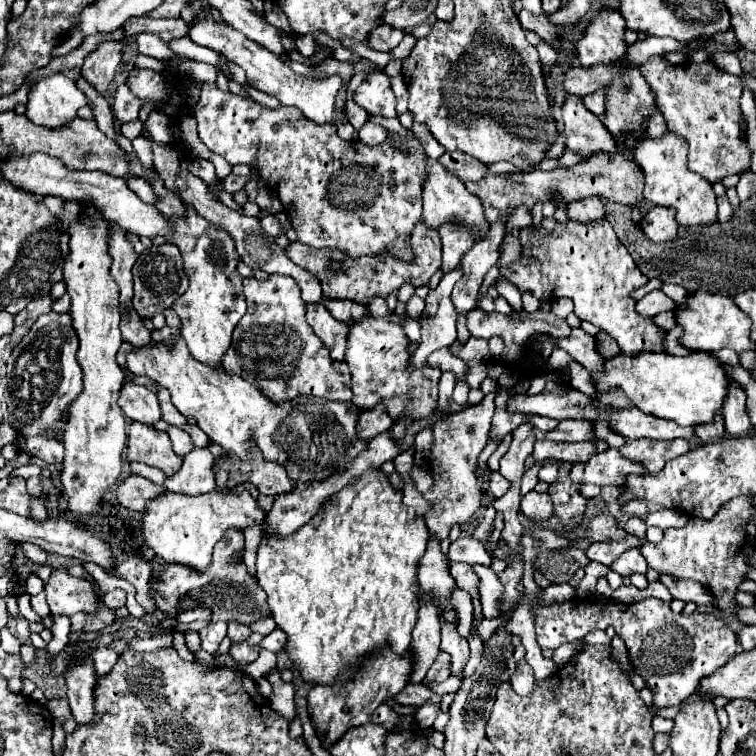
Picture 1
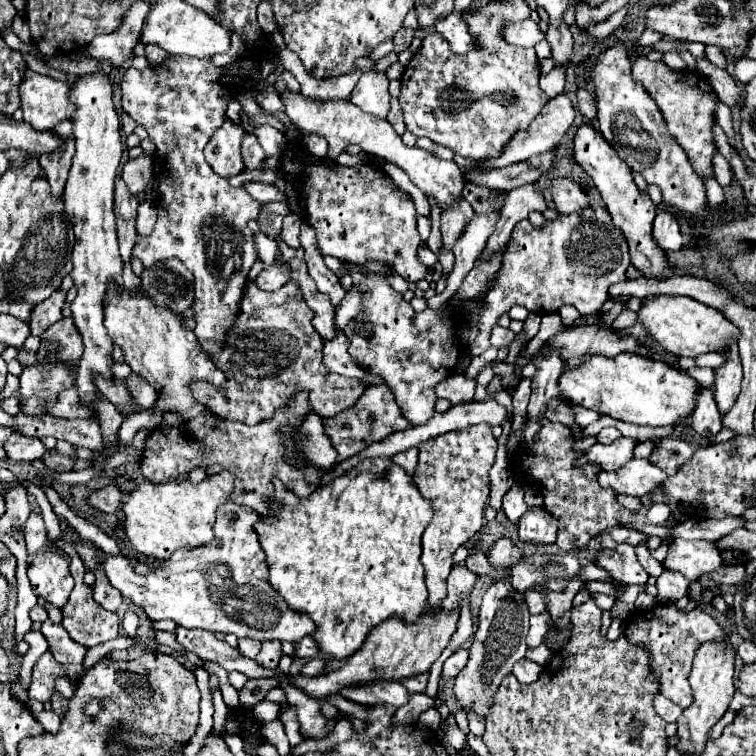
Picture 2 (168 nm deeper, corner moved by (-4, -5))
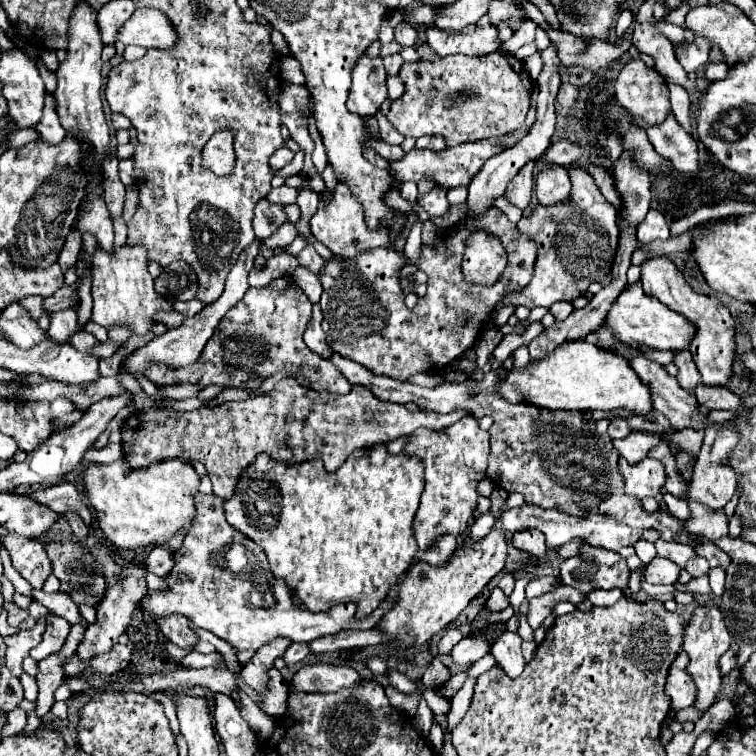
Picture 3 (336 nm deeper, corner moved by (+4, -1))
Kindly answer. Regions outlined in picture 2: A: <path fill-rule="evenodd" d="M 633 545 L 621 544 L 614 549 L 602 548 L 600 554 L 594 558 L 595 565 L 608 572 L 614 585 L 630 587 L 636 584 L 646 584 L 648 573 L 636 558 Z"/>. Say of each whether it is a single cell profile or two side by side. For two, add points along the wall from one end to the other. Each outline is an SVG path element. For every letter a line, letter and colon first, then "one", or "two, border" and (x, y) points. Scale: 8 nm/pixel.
A: one

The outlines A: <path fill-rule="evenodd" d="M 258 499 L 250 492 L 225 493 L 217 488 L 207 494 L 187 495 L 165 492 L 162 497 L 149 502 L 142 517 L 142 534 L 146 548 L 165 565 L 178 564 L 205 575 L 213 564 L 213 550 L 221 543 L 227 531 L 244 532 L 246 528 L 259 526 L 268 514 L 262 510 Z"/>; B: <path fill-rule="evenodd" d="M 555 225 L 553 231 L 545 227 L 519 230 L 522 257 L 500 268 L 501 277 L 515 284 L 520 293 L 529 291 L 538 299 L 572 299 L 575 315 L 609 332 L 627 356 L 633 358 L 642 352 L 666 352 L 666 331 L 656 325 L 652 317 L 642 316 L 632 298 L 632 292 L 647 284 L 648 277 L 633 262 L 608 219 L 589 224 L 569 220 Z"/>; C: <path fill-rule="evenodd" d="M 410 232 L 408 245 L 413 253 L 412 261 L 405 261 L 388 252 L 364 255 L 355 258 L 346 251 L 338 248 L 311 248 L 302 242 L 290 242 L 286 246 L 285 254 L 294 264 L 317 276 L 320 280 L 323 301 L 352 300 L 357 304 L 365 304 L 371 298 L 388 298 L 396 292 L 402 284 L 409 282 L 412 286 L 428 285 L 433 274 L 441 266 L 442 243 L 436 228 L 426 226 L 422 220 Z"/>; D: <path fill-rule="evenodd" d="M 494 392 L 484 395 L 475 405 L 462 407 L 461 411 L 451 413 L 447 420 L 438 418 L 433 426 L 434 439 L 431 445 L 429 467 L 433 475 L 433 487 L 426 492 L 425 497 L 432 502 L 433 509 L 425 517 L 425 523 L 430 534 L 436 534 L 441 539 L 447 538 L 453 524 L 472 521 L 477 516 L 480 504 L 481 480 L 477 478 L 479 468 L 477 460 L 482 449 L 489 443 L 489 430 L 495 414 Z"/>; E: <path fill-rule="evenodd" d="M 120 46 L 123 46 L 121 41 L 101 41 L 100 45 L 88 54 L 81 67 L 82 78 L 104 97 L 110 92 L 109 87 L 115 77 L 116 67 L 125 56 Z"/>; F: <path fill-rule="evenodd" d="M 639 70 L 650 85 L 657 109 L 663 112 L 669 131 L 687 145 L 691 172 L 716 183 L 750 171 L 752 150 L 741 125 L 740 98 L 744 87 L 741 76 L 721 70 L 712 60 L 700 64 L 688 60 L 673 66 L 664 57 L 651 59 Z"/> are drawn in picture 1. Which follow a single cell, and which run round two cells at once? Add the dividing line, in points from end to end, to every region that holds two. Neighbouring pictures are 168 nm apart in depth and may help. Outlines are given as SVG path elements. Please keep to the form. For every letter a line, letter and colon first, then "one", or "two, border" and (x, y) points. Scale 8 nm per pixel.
A: one
B: one
C: one
D: one
E: one
F: one

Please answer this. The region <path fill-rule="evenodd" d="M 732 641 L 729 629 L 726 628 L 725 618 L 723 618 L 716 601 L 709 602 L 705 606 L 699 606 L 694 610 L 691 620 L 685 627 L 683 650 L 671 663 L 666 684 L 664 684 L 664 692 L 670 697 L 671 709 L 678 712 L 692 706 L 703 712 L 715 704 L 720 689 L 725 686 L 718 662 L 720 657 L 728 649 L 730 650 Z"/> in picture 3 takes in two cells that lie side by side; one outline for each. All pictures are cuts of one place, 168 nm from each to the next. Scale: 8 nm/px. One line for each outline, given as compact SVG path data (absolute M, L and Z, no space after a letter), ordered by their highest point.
M716 601L709 602L705 606L699 606L693 612L691 620L685 627L683 635L682 648L689 656L689 663L686 666L686 672L690 674L692 682L696 684L696 700L693 702L692 707L700 712L707 711L715 701L718 699L720 689L725 686L720 670L720 657L730 650L732 636L729 629L726 628L725 618L719 609Z
M681 650L677 658L671 663L664 684L664 692L670 697L671 709L675 712L691 707L696 700L696 684L692 682L690 674L686 672L689 656L686 651Z

